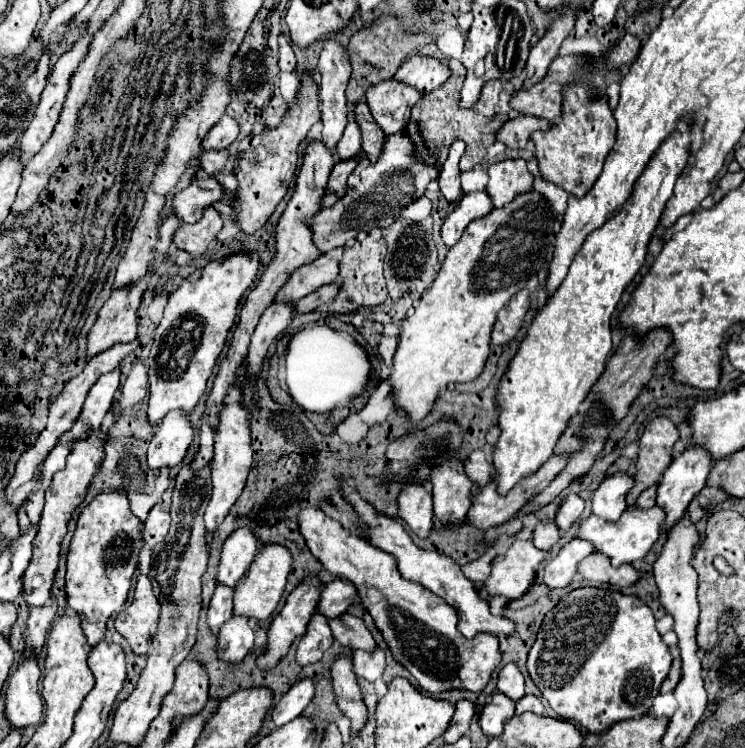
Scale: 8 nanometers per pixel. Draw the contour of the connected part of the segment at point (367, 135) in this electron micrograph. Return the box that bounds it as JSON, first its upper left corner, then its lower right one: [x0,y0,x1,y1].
[354,100,384,160]

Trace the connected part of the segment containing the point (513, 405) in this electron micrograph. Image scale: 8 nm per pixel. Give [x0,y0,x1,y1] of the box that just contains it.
[494,122,690,494]

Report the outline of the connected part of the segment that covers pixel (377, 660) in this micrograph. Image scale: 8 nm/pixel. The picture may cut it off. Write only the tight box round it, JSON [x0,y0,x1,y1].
[352,648,384,682]

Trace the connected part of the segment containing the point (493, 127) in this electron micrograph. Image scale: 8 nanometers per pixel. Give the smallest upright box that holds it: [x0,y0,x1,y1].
[406,60,514,170]

